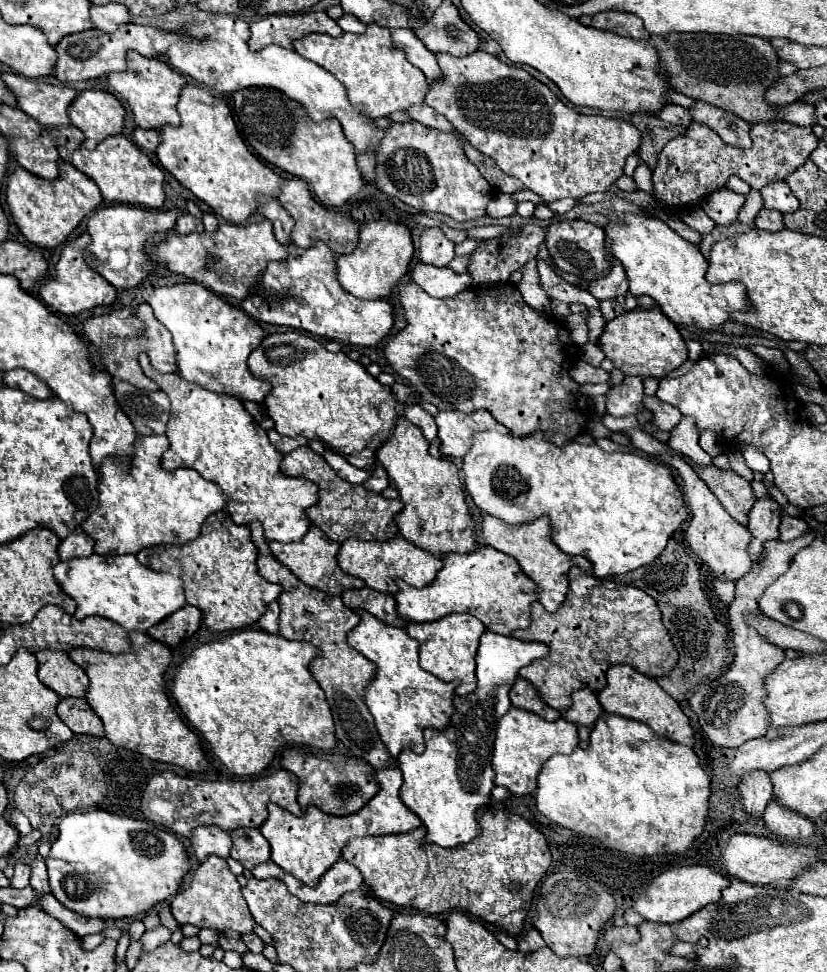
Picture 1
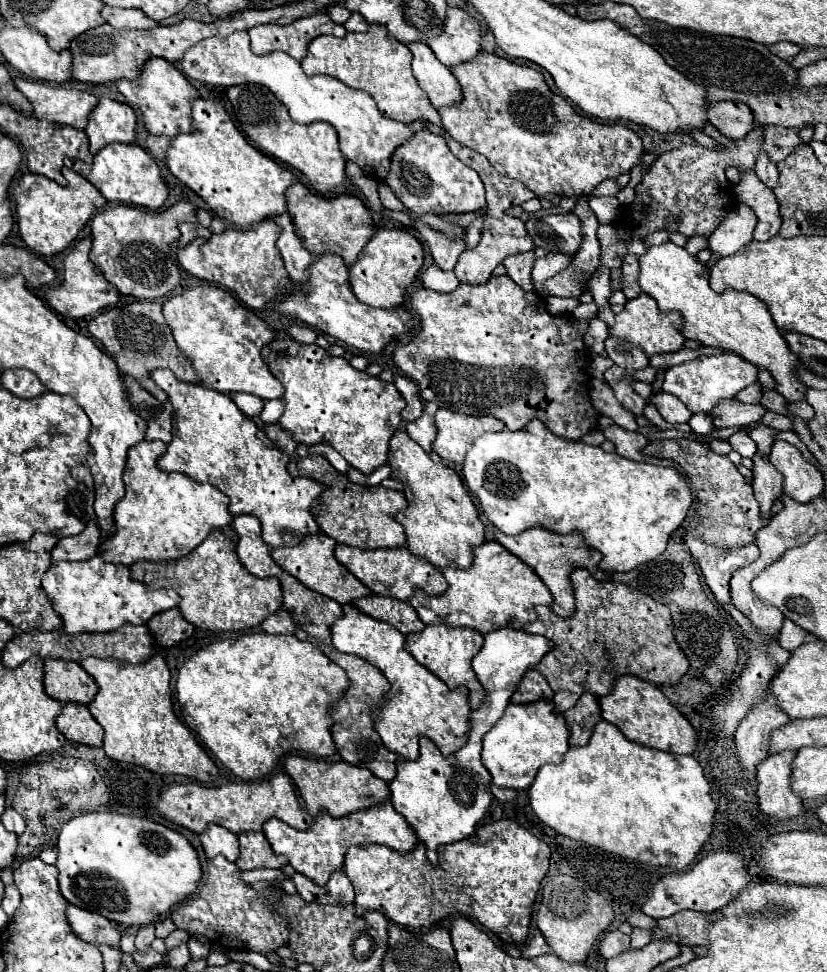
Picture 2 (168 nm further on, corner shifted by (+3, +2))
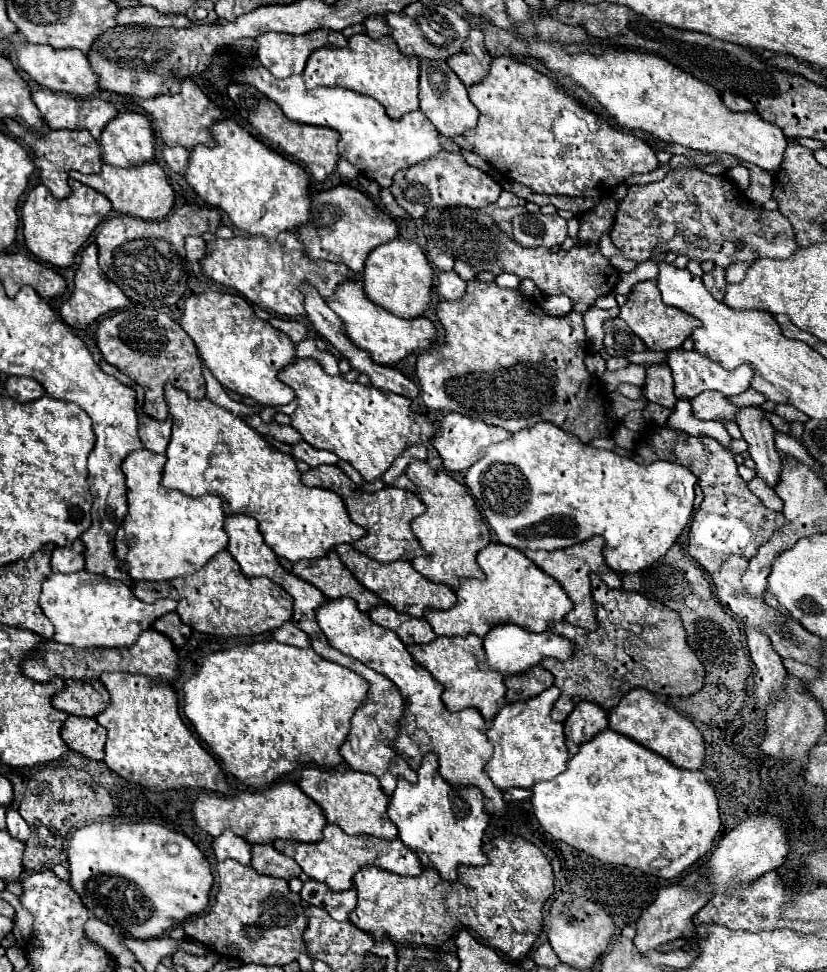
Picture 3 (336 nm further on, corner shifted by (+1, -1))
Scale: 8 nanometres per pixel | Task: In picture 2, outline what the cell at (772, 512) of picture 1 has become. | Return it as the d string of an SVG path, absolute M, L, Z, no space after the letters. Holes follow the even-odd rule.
M758 453L754 455L754 497L760 505L760 517L762 519L770 519L772 513L772 505L776 501L776 497L780 499L782 495L782 477L780 473L770 465L768 459L758 457Z

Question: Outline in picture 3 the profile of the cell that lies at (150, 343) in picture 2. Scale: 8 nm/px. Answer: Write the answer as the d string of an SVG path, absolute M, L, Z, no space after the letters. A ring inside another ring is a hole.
M132 306L100 322L96 332L98 348L104 360L116 366L120 372L136 380L146 390L144 412L154 420L168 418L168 406L164 400L164 384L170 380L174 388L184 390L192 400L206 396L206 382L202 378L202 362L190 336L170 316L154 312L144 306Z

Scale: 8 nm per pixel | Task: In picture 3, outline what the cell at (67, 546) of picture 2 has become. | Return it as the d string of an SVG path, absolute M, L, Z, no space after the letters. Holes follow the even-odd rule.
M74 540L70 548L56 548L52 552L52 572L78 572L84 568L84 548Z

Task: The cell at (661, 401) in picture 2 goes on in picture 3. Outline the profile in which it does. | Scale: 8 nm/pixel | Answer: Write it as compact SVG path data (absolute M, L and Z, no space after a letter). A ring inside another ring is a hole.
M660 362L660 364L644 364L644 368L646 368L646 382L644 382L646 400L672 410L676 404L676 396L670 366L666 362Z

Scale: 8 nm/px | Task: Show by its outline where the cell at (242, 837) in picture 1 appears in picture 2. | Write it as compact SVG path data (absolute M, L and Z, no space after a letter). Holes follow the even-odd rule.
M262 831L240 833L238 841L240 841L240 855L236 859L236 865L240 867L240 871L252 871L260 867L280 869L282 865L288 863L286 857L272 853L272 847L268 845Z

